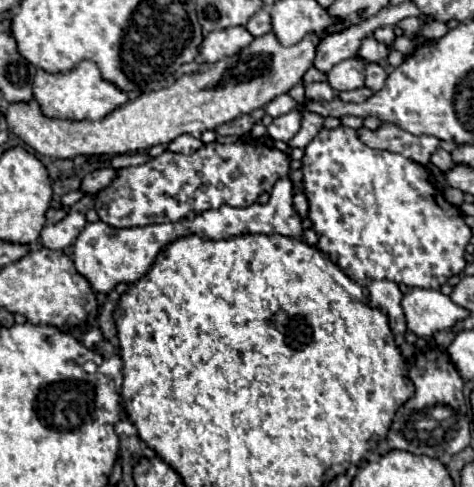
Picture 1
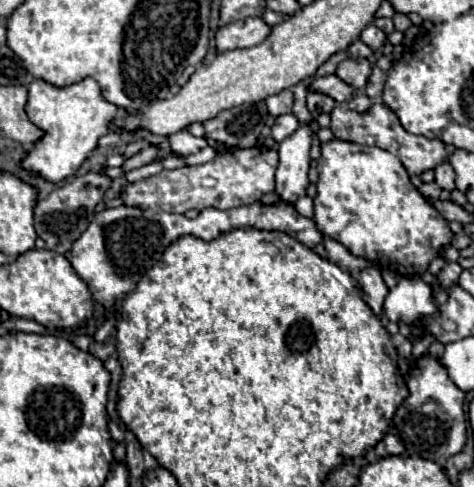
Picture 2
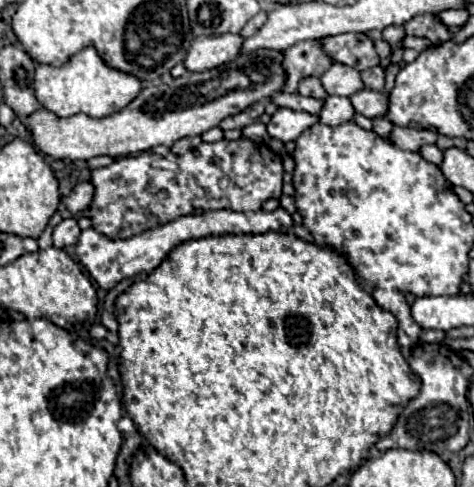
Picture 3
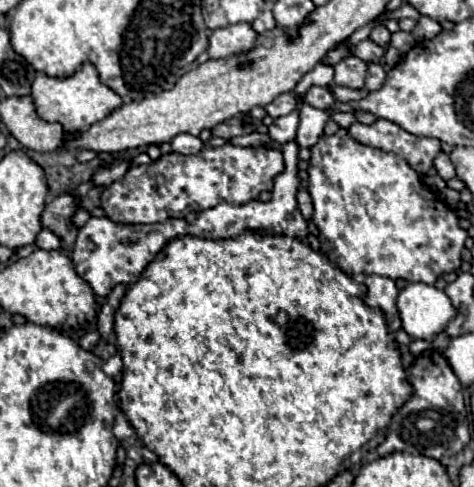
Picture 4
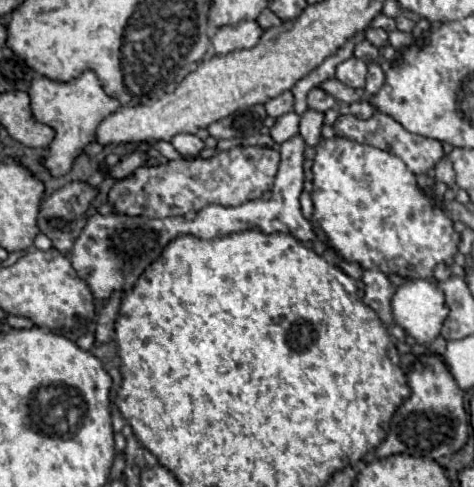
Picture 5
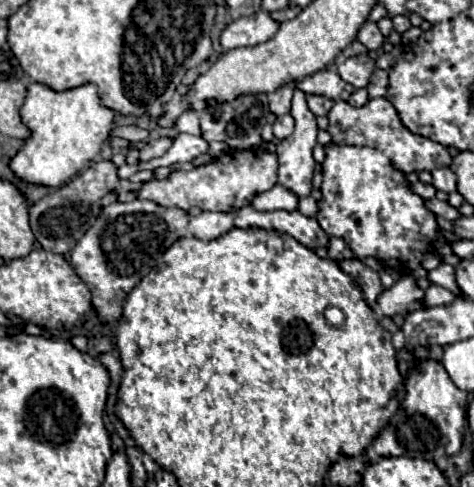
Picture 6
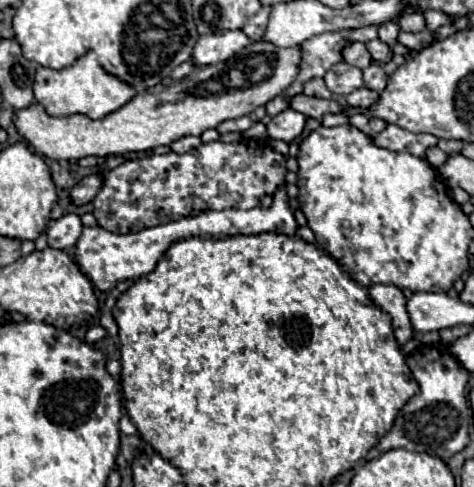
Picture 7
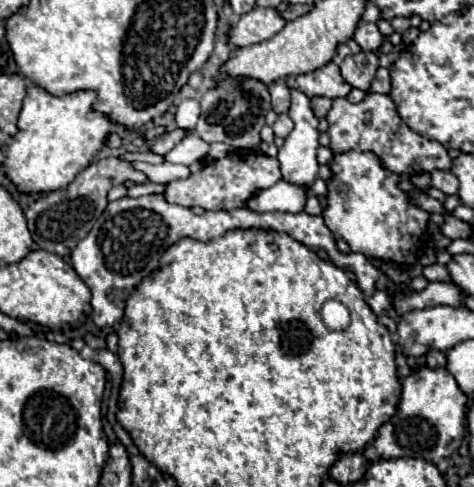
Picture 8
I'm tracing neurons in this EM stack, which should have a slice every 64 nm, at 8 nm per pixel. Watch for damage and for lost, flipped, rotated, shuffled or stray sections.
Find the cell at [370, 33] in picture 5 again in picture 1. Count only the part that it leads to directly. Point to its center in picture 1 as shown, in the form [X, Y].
[386, 35]

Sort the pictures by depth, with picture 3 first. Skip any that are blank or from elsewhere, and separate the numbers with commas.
3, 7, 1, 4, 5, 2, 6, 8

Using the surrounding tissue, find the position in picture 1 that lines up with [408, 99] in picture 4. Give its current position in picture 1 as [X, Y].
[408, 99]

